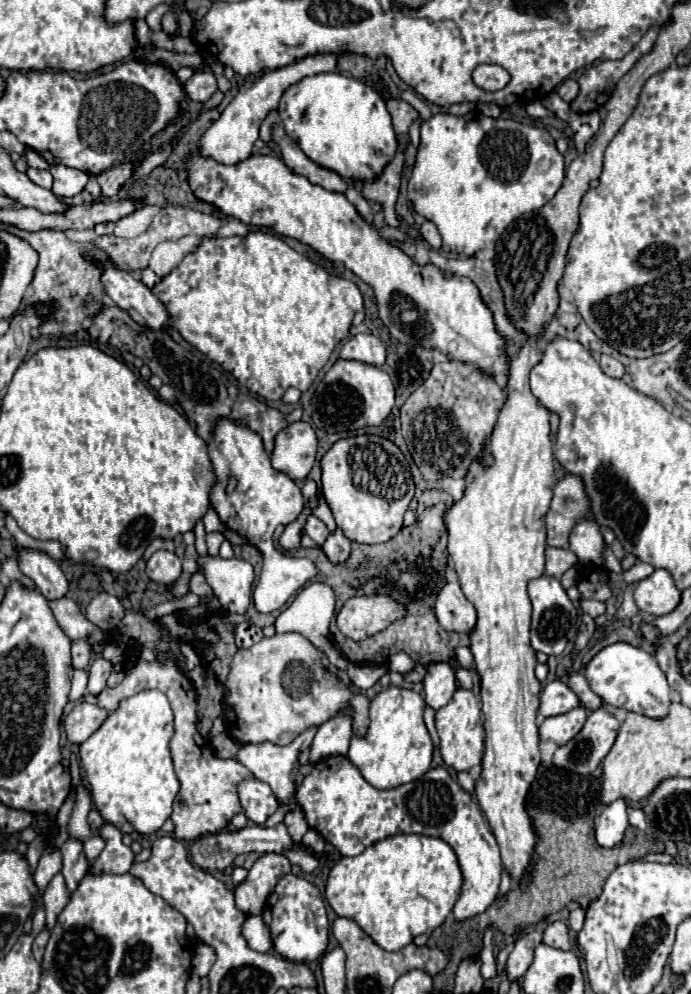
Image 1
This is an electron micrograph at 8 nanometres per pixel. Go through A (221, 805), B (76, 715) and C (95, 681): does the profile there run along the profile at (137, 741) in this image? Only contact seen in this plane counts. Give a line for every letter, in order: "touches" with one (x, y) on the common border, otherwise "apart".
A: touches (170, 738)
B: touches (95, 731)
C: apart

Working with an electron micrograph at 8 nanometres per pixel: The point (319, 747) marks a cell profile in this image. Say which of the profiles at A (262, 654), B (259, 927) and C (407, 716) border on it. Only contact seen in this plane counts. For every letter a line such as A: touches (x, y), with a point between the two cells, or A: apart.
A: touches (340, 710)
B: apart
C: touches (349, 745)

